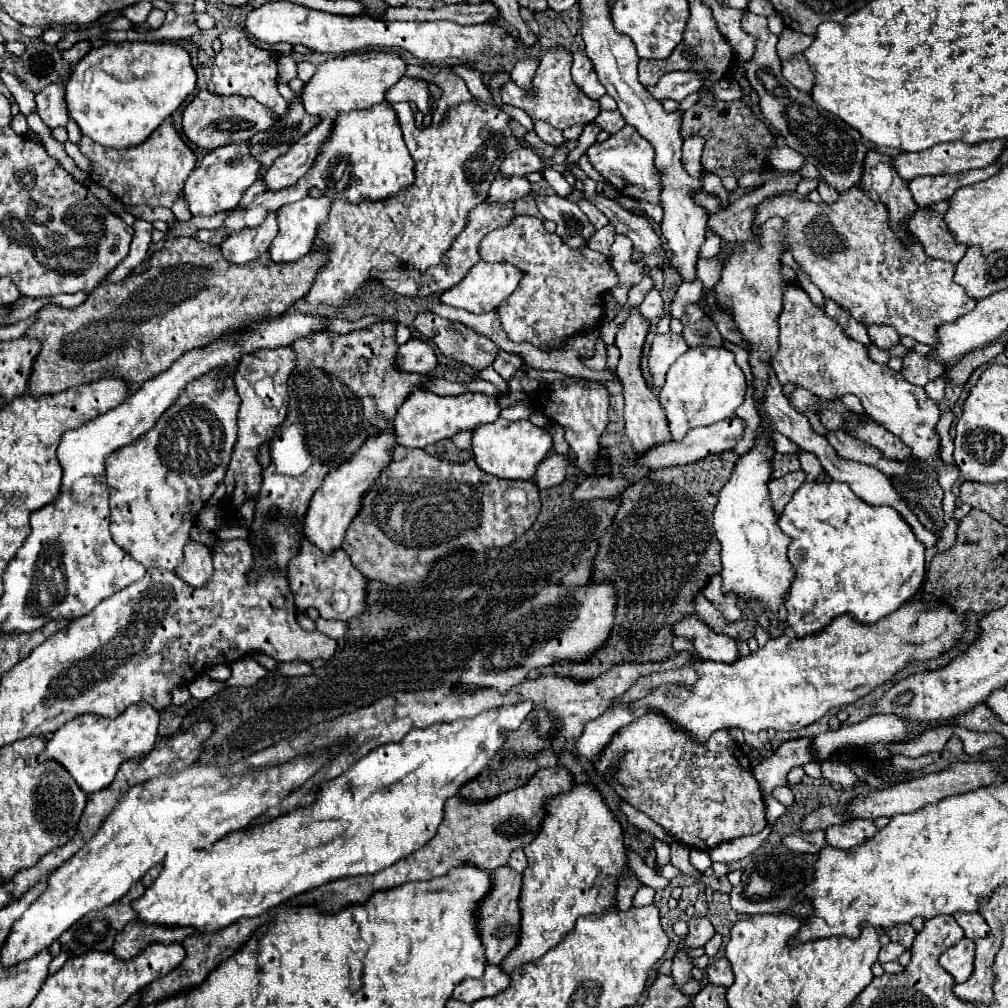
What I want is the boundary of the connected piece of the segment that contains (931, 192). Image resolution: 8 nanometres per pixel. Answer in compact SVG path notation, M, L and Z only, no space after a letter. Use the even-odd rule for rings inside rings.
M989 165L983 169L973 169L973 171L963 171L955 175L935 175L935 177L917 177L909 183L909 191L915 199L915 203L925 209L933 203L949 199L959 187L973 185L979 181L989 179L995 175L1001 167L999 165Z

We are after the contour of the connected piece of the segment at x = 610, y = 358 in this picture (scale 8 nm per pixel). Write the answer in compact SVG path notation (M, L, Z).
M615 344L609 345L606 348L607 351L607 362L606 362L606 370L615 374L616 373L616 366L618 365L620 352L619 349Z

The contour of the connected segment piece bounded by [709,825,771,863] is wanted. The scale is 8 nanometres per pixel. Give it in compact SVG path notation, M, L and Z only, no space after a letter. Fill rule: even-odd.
M767 825L761 833L757 835L749 835L749 837L741 837L741 839L733 839L729 843L723 843L721 847L715 847L711 853L713 861L725 861L725 863L733 863L743 859L745 855L749 855L751 851L755 851L771 833L771 827Z

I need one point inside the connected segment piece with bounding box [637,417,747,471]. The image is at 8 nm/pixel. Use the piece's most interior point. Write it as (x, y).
(716, 439)

